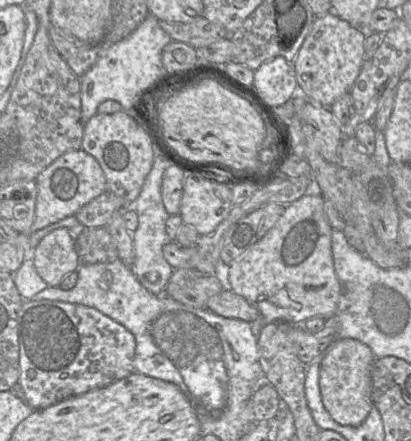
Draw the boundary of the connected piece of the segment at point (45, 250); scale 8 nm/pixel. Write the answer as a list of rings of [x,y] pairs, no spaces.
[[[64,227],[55,229],[44,236],[28,256],[33,259],[40,277],[52,287],[59,287],[63,278],[70,272],[77,271],[82,263],[76,250],[75,233]]]

